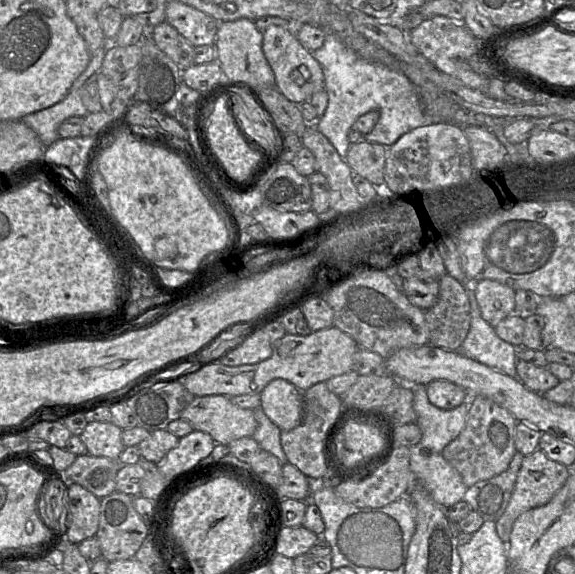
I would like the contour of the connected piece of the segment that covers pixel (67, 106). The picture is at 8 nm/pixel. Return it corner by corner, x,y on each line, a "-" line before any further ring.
105,50
91,54
88,66
73,82
62,101
49,108
30,113
21,119
37,133
44,146
48,147
60,138
58,128
64,120
72,116
85,117
88,114
80,97
80,89
90,76
100,71
104,55

